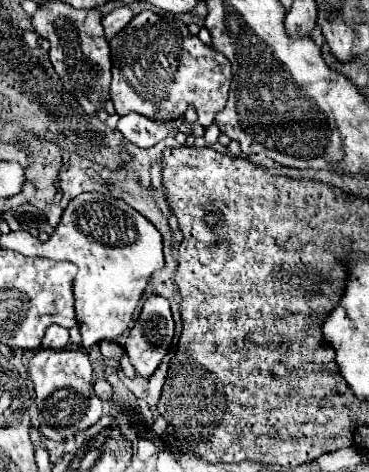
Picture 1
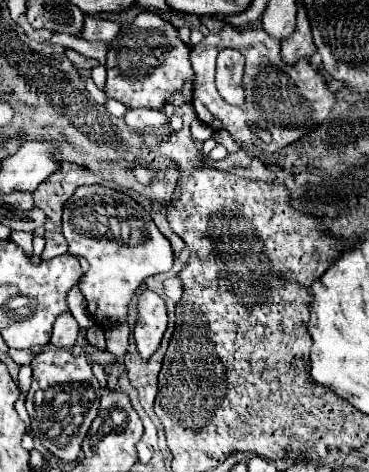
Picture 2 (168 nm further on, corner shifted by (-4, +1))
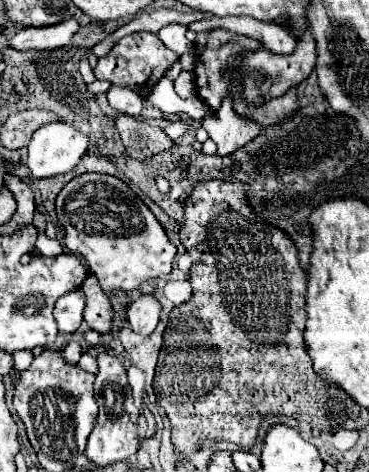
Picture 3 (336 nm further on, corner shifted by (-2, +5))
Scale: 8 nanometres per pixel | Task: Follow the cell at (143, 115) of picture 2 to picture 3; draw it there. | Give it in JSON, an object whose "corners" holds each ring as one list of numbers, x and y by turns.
{"corners":[[111,87,107,91,107,101,115,111,131,115,131,117,137,117,141,113,141,109,143,109,143,99,137,93,133,93,131,89]]}

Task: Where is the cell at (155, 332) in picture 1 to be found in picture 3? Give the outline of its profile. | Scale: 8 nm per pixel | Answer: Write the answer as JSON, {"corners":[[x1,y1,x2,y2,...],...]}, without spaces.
{"corners":[[141,293,137,299,131,301,127,309,127,319,135,333,147,337,155,331,159,323,159,313,161,313,161,303,157,301,157,297,151,293]]}

